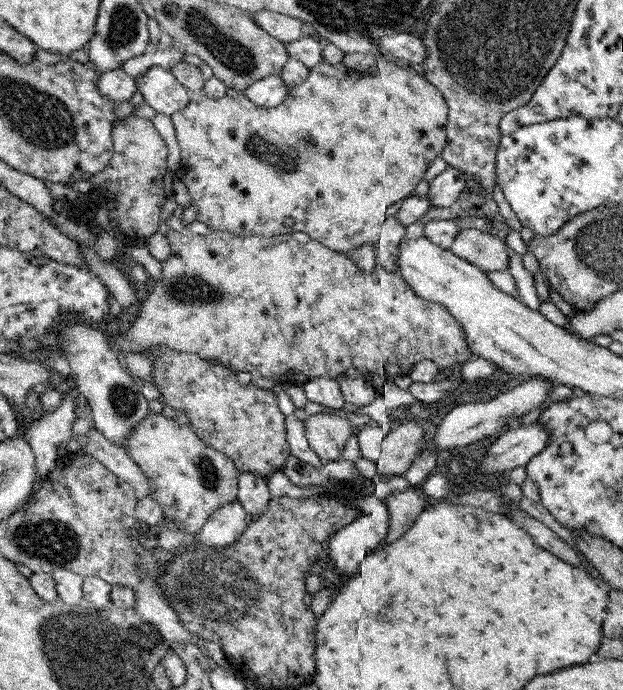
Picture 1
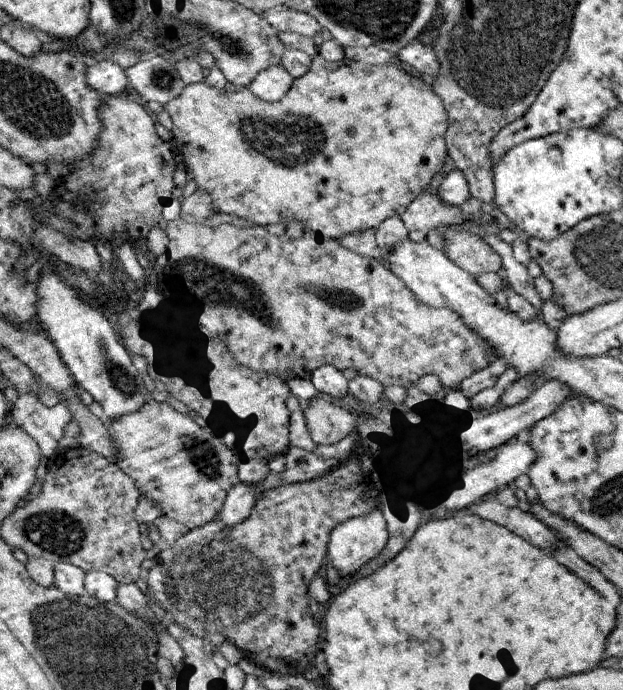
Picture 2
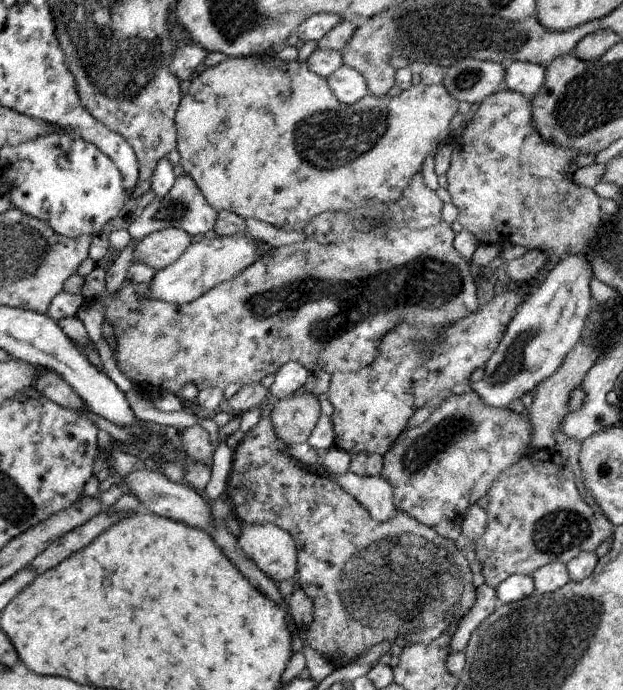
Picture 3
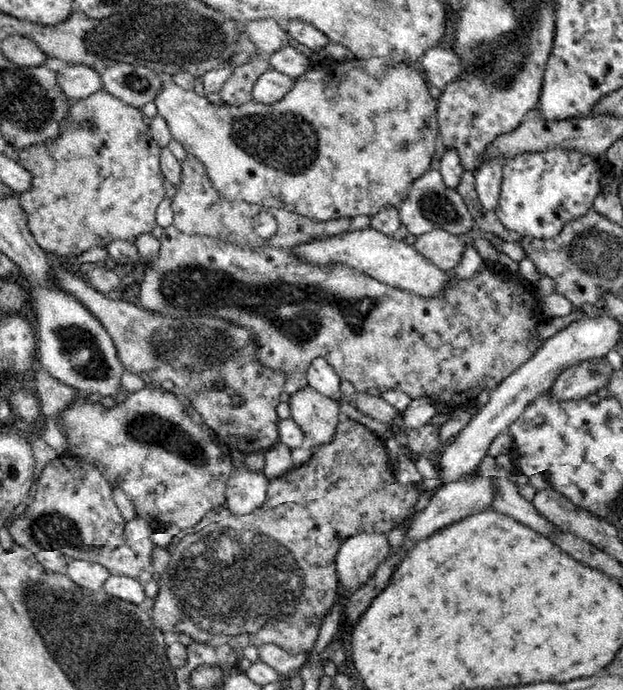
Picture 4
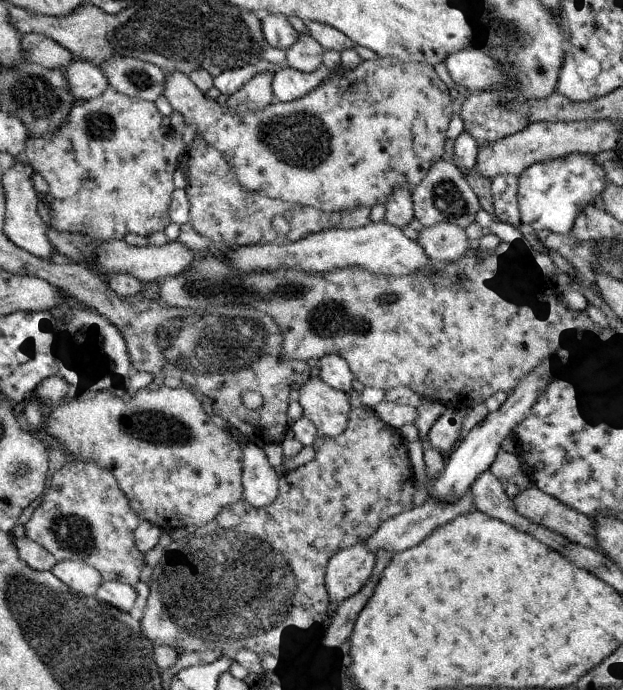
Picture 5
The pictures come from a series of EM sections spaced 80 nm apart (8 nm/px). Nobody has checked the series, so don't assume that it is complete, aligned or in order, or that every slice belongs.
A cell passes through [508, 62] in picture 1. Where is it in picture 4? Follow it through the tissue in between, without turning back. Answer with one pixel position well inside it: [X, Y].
[505, 1]

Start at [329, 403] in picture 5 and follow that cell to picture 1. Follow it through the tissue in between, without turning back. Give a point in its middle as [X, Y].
[327, 434]

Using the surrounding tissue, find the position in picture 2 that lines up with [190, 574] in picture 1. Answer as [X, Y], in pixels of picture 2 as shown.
[190, 566]

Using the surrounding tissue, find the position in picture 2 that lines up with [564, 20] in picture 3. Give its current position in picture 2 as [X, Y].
[58, 20]

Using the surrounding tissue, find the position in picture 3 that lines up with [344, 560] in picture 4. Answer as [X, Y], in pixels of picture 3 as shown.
[289, 563]

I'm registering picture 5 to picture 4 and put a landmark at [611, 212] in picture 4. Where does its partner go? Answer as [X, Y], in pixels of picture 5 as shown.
[622, 209]

